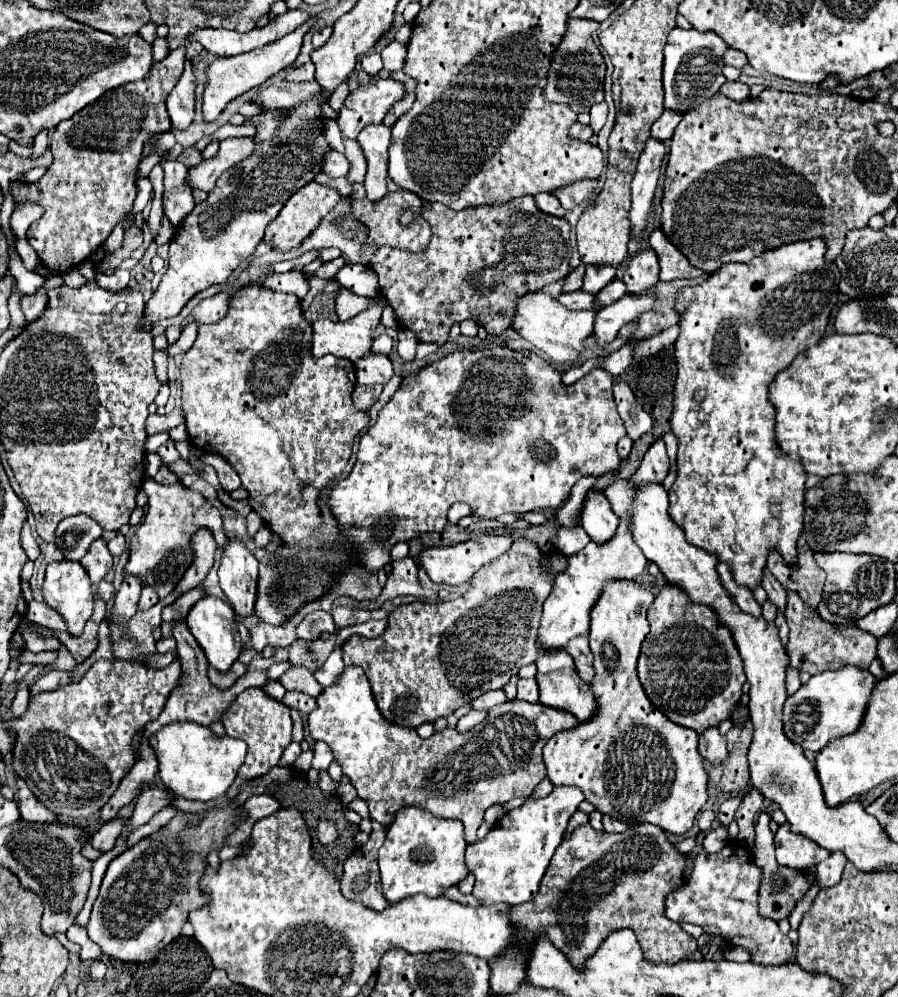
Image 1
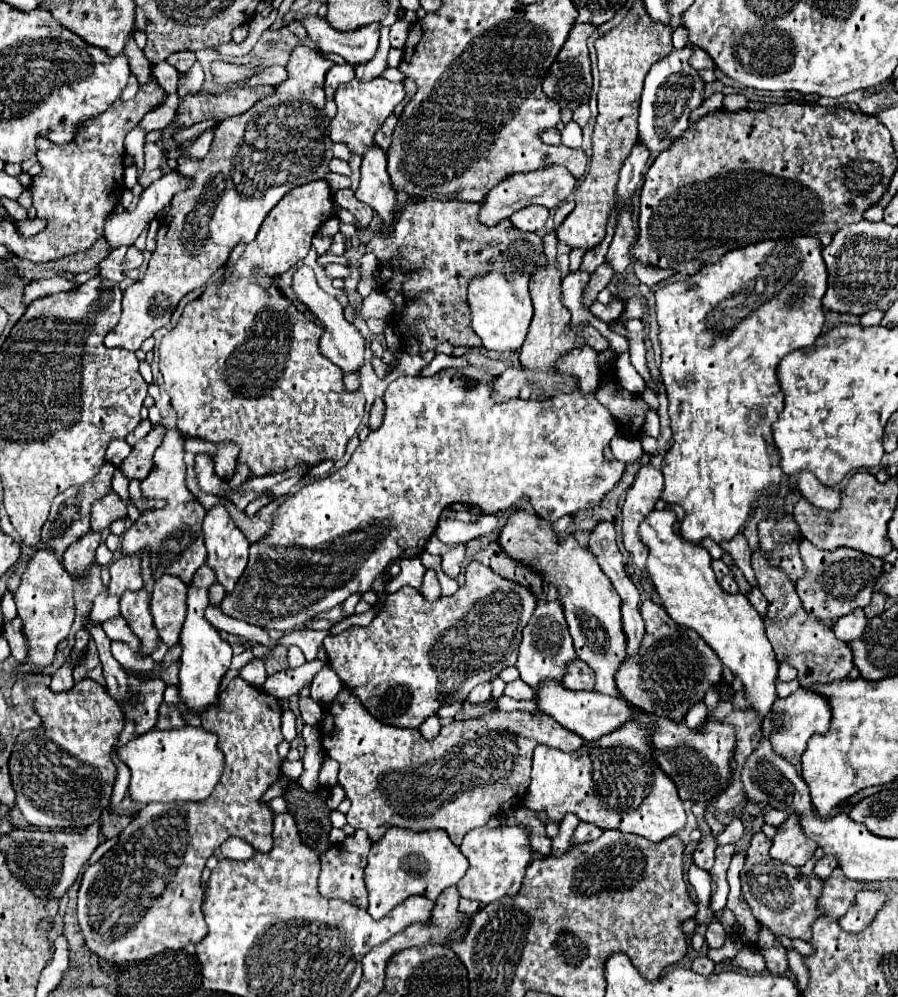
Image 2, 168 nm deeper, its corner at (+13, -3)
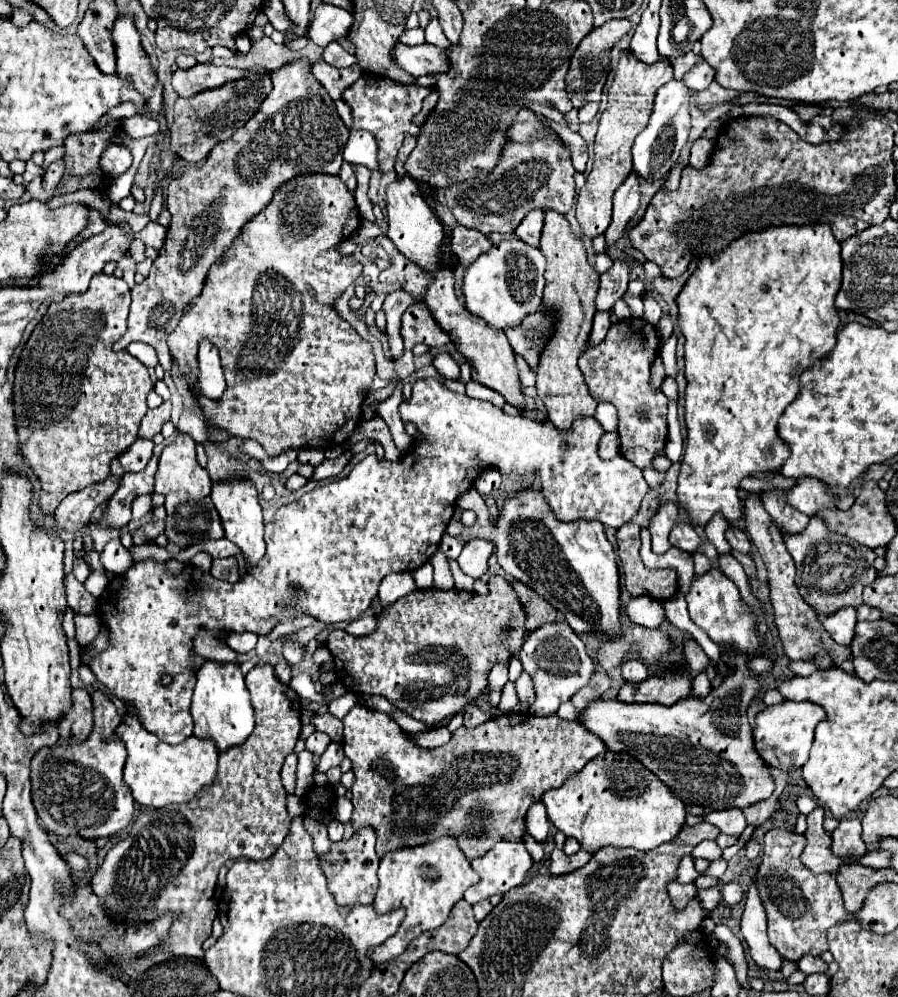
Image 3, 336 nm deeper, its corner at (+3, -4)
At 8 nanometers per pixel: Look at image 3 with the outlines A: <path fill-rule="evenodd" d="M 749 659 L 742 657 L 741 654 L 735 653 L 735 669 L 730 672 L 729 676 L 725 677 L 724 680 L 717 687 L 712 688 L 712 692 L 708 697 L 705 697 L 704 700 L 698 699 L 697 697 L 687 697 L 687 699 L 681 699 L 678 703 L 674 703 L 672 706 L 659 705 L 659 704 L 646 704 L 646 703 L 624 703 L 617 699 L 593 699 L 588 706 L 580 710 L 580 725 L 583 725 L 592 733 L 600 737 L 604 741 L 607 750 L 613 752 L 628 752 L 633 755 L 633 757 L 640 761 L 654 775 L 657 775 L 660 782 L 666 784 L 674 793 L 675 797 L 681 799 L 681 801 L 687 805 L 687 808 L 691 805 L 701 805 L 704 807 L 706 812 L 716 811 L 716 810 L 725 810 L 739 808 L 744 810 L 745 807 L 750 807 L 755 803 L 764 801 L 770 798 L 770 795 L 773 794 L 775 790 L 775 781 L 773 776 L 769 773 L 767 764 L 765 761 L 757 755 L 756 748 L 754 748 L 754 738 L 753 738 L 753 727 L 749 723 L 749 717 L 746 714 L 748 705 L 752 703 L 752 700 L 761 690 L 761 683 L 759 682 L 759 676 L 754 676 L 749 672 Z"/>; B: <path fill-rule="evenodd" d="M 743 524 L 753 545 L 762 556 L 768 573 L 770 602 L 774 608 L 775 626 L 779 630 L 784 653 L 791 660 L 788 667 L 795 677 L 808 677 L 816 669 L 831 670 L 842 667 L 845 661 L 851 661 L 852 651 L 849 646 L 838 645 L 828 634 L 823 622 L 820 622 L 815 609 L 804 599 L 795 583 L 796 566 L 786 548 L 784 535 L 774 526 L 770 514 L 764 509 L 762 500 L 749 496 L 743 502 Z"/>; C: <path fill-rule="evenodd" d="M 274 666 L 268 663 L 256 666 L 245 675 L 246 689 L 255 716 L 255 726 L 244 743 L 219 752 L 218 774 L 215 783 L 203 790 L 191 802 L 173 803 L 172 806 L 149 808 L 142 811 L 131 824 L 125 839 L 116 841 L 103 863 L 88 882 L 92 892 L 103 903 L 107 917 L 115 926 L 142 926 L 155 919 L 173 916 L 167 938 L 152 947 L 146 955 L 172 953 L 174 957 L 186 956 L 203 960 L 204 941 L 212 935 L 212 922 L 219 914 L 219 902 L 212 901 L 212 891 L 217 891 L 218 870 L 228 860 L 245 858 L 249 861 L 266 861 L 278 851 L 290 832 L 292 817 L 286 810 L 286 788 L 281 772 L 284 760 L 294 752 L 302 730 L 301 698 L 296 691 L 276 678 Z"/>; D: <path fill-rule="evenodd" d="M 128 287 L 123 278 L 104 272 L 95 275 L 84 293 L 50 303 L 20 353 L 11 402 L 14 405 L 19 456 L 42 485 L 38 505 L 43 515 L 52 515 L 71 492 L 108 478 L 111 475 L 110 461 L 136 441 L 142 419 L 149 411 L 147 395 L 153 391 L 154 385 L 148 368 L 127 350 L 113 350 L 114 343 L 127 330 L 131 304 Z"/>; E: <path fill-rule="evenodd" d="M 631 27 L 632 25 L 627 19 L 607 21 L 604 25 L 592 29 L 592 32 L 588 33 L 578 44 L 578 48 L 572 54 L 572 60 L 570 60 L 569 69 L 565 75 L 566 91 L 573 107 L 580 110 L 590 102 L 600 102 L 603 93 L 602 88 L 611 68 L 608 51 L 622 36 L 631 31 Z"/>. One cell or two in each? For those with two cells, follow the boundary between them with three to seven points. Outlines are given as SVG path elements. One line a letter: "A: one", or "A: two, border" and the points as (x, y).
A: one
B: two, border (791, 661), (809, 661), (816, 668)
C: one
D: one
E: one

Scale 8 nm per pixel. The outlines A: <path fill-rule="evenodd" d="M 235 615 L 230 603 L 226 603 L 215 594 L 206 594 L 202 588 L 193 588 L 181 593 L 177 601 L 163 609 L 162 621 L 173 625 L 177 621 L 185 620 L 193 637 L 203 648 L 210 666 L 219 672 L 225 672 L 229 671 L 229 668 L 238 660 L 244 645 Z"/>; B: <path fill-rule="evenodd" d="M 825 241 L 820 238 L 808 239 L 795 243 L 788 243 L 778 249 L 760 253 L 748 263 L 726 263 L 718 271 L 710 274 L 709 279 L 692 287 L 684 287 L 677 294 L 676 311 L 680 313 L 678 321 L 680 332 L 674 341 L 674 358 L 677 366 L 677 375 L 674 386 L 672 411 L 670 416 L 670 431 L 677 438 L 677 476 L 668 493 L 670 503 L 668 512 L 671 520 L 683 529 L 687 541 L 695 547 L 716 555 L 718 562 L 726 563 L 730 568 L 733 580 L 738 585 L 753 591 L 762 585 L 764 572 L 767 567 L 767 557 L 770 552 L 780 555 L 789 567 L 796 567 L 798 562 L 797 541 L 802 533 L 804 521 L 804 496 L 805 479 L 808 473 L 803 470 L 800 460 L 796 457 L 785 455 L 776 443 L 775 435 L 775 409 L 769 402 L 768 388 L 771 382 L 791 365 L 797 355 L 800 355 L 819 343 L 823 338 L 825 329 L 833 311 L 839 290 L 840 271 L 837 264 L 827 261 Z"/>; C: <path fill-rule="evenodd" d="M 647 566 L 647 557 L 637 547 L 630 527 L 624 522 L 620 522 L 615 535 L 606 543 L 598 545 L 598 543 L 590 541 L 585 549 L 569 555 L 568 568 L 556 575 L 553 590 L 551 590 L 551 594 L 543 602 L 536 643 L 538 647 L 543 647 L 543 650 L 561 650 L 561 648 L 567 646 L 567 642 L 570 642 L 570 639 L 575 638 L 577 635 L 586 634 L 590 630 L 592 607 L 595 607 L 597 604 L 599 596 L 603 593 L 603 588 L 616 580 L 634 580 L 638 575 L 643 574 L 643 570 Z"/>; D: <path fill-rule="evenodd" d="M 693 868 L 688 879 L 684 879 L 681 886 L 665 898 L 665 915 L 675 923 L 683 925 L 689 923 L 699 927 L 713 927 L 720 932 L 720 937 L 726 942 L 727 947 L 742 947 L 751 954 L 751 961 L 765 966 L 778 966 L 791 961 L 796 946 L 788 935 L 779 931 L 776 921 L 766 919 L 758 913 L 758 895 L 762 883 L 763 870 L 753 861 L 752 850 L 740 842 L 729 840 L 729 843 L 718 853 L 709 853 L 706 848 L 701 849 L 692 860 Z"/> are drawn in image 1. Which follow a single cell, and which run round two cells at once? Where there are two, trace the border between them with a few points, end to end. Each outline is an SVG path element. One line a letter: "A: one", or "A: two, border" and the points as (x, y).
A: two, border (204, 592), (188, 611), (185, 619)
B: one
C: one
D: one

